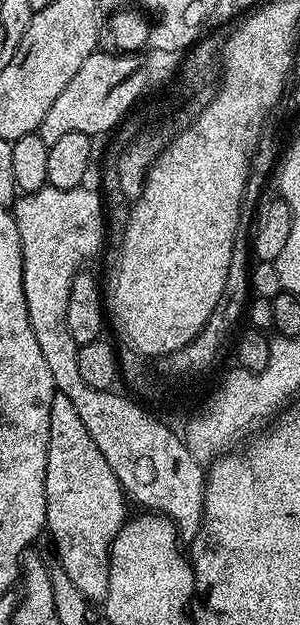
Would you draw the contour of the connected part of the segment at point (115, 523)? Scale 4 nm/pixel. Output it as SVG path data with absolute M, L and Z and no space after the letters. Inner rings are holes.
M54 392L51 399L51 431L45 472L45 524L47 533L53 536L51 541L63 569L90 603L104 602L109 593L109 556L115 535L127 520L125 505L127 506L125 490L121 488L115 471L111 471L107 459L103 459L103 451L95 447L95 439L91 439L87 427L83 427L83 419L75 415L71 399L67 399L67 395Z

